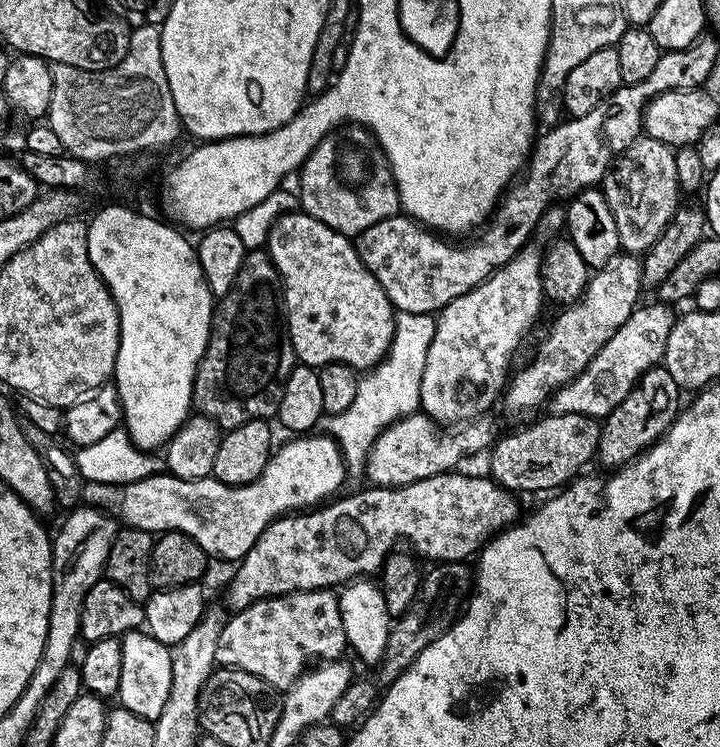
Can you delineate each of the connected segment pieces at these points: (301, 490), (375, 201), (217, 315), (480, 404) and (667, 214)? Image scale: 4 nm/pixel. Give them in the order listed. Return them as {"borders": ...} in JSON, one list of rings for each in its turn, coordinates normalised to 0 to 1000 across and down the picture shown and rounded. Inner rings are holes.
{"borders":[[[[419,581],[388,596],[358,641],[336,652],[319,651],[294,639],[258,643],[235,632],[221,632],[172,647],[117,643],[110,671],[149,685],[174,705],[213,715],[256,714],[269,720],[293,748],[331,752],[372,701],[400,687],[460,668],[482,640],[482,622],[467,590],[454,581],[439,582]]],[[[474,169],[450,182],[414,232],[415,277],[485,319],[557,282],[550,240],[521,182],[504,169]]],[[[340,336],[336,361],[318,391],[304,398],[294,424],[294,446],[289,448],[289,462],[283,478],[272,497],[272,510],[267,518],[267,538],[276,556],[292,560],[315,576],[336,570],[343,562],[376,564],[383,557],[392,538],[392,522],[403,495],[414,483],[411,471],[400,451],[396,424],[392,422],[392,376],[389,363],[372,344],[371,336]]],[[[774,270],[761,277],[760,281],[754,284],[753,290],[749,292],[747,301],[744,301],[738,320],[728,328],[725,336],[722,336],[714,347],[706,351],[703,356],[689,360],[686,368],[674,373],[671,379],[663,383],[658,388],[650,390],[639,399],[631,399],[629,404],[622,406],[617,412],[611,414],[606,427],[603,454],[597,458],[596,473],[592,477],[590,494],[586,498],[586,517],[582,518],[585,550],[599,558],[599,561],[601,561],[606,566],[614,570],[635,570],[642,566],[647,566],[660,561],[665,556],[682,550],[685,548],[685,545],[682,545],[683,541],[688,537],[689,539],[693,537],[708,503],[708,497],[706,498],[706,495],[708,493],[711,479],[719,463],[724,461],[731,444],[738,439],[739,434],[749,423],[753,412],[753,404],[757,406],[758,402],[751,375],[751,351],[754,348],[754,343],[763,328],[765,328],[768,323],[776,320],[779,313],[785,309],[785,305],[788,304],[788,292],[789,284],[785,274]]],[[[885,185],[868,203],[850,217],[836,242],[836,256],[858,301],[861,331],[872,340],[893,340],[925,308],[931,292],[947,268],[942,232],[936,229],[939,199],[908,185]]]]}

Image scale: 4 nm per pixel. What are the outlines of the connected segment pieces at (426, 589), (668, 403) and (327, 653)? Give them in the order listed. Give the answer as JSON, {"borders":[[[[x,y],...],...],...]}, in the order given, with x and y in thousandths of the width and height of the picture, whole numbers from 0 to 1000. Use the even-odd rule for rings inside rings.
{"borders":[[[[611,752],[596,760],[600,762],[589,766],[589,776],[583,780],[583,788],[569,817],[564,817],[564,822],[549,826],[544,842],[539,845],[533,880],[528,882],[525,890],[528,901],[522,905],[524,926],[519,912],[490,909],[489,916],[481,918],[475,934],[464,940],[464,950],[458,960],[461,969],[476,977],[499,971],[517,952],[525,936],[525,922],[542,920],[575,888],[581,876],[586,876],[586,870],[597,865],[597,859],[607,857],[621,841],[632,835],[635,823],[658,782],[657,762],[644,752]]],[[[913,490],[897,495],[869,533],[836,562],[831,602],[826,608],[831,621],[833,616],[835,624],[844,627],[839,629],[867,627],[900,604],[906,596],[913,594],[947,550],[944,530],[947,522],[942,511],[936,511],[935,503],[922,491]]],[[[443,787],[439,793],[376,798],[324,818],[303,854],[300,888],[353,902],[379,924],[399,924],[435,886],[474,882],[482,867],[472,799],[465,791]]]]}

